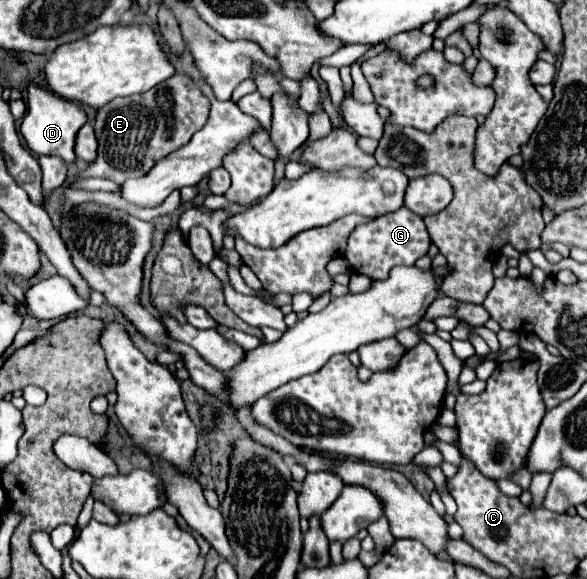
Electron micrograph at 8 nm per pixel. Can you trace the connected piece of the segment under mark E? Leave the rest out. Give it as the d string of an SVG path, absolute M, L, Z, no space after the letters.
M174 74L144 94L116 98L104 104L104 108L98 108L94 122L98 158L78 176L108 178L116 184L122 184L128 178L144 176L158 160L188 144L192 134L206 124L208 112L210 100L200 92L188 74Z

